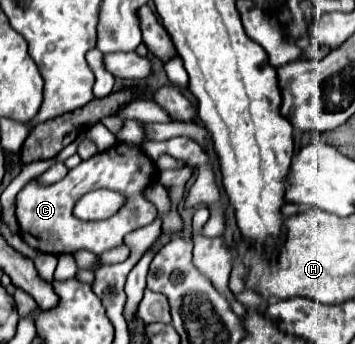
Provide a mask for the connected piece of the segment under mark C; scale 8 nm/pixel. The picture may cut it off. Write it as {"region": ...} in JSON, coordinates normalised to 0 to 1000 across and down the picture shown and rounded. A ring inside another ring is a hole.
{"region":[[[324,416],[324,427],[313,427],[307,439],[228,468],[155,538],[110,544],[99,526],[82,526],[48,567],[54,677],[70,706],[121,735],[206,735],[217,724],[245,724],[268,741],[285,741],[290,730],[335,718],[363,672],[431,642],[442,608],[397,561],[437,520],[442,503],[431,503],[431,468],[397,433],[352,433],[352,422]],[[262,549],[341,555],[358,567],[358,596],[346,596],[318,631],[296,642],[234,648],[206,631],[206,590]]]}

